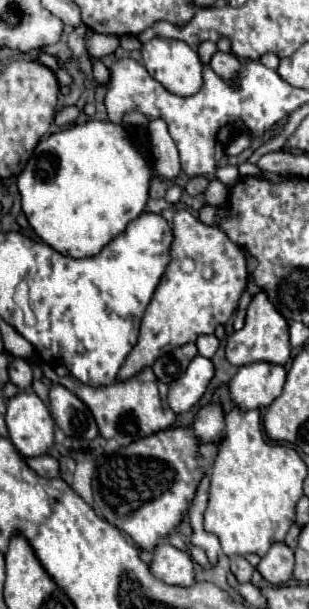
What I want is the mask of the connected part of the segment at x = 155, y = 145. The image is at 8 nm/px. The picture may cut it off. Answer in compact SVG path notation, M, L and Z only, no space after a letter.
M164 120L148 122L148 132L150 132L150 146L152 146L156 172L168 180L178 178L178 174L182 172L180 156L174 140L166 130L166 122Z

